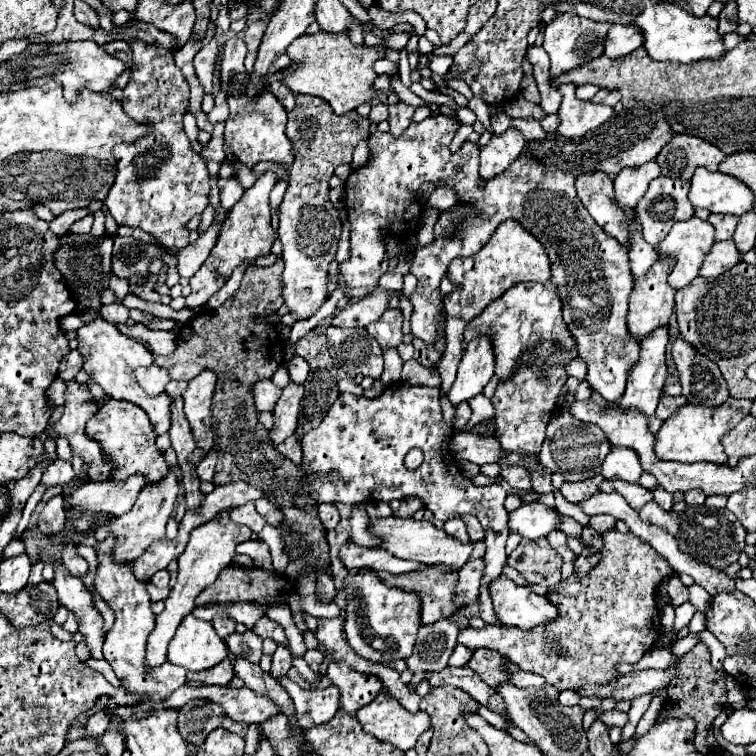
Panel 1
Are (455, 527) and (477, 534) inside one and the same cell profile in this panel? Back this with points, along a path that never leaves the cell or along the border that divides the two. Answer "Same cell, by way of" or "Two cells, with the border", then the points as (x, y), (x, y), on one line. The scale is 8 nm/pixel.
Two cells, with the border (459, 518), (464, 520), (471, 542)

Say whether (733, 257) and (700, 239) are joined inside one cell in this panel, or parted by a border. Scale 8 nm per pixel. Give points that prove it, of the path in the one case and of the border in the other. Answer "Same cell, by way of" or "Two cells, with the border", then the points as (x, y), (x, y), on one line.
Two cells, with the border (699, 276), (699, 270), (701, 264), (703, 263), (703, 258), (706, 256), (706, 253), (708, 253), (709, 248), (712, 246), (712, 243), (715, 242)

